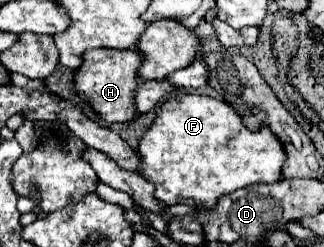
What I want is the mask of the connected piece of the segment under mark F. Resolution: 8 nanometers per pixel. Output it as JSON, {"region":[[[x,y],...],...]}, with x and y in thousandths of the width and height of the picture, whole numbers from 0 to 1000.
{"region":[[[543,377],[488,441],[475,506],[432,563],[426,619],[438,636],[432,709],[475,741],[475,798],[488,814],[512,830],[562,822],[630,846],[660,846],[679,798],[710,789],[728,765],[784,741],[858,741],[870,725],[870,668],[883,652],[877,587],[864,587],[858,555],[827,522],[827,506],[809,506],[796,530],[772,530],[716,417],[642,385],[586,377]]]}

